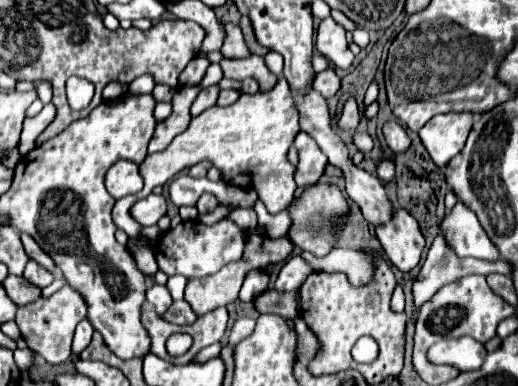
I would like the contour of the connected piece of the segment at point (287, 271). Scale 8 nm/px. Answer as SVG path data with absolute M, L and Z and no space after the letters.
M294 254L280 270L276 282L274 282L274 290L278 292L292 292L298 290L298 284L302 284L302 280L306 280L306 276L312 272L312 268L306 268L306 264L302 264L302 258L298 254Z

